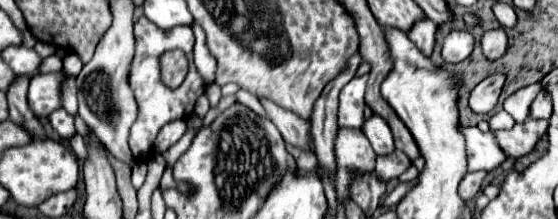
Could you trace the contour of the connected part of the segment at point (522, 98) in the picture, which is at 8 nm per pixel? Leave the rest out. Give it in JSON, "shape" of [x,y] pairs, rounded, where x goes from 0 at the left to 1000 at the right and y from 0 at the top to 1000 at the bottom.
{"shape":[[[948,384],[941,402],[930,402],[927,420],[919,420],[901,493],[919,530],[923,557],[941,557],[948,539],[948,484],[955,466],[955,447],[970,420],[970,384]]]}

